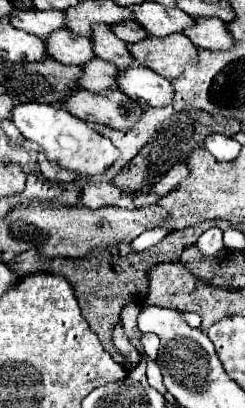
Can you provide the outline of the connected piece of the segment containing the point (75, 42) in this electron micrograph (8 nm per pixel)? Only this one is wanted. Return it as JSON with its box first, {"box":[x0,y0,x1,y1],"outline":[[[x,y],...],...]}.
{"box":[44,30,96,68],"outline":[[[54,30],[44,42],[48,46],[48,54],[52,54],[52,58],[56,58],[62,64],[82,68],[96,56],[90,38],[82,38],[72,30]]]}

